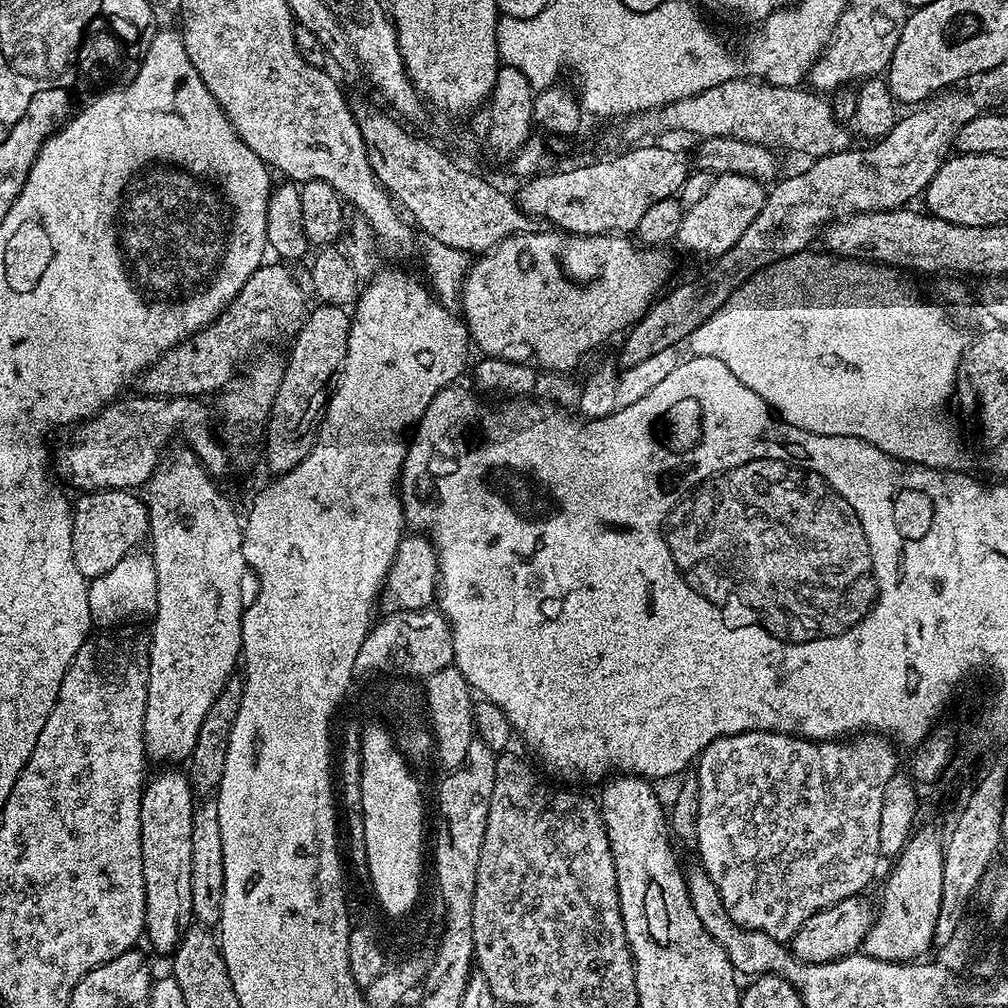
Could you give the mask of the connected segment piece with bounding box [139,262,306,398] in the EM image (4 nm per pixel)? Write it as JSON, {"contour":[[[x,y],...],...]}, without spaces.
{"contour":[[[265,262],[260,265],[254,274],[242,286],[242,290],[232,299],[231,304],[212,321],[206,328],[200,329],[187,340],[181,340],[176,347],[163,356],[159,356],[154,363],[149,364],[139,377],[139,391],[146,396],[158,396],[161,398],[171,398],[174,396],[190,396],[193,398],[204,398],[207,392],[219,393],[233,383],[232,375],[236,372],[236,367],[247,358],[252,352],[255,344],[260,344],[263,340],[268,340],[271,336],[276,336],[279,332],[295,333],[300,327],[305,315],[304,292],[296,285],[296,280],[287,272],[285,265],[280,262]]]}

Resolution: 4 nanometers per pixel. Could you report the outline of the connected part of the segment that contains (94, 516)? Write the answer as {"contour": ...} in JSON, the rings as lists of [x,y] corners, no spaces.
{"contour":[[[107,488],[105,492],[90,492],[81,495],[80,501],[75,501],[72,509],[72,553],[74,554],[74,562],[78,566],[78,570],[86,578],[101,576],[110,570],[114,570],[114,566],[118,562],[122,562],[122,558],[127,556],[137,546],[145,543],[146,537],[149,535],[148,526],[148,505],[143,499],[136,497],[137,493],[132,490],[123,488]]]}

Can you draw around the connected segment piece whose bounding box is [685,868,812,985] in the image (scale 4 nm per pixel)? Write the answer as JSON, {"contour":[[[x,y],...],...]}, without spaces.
{"contour":[[[697,868],[692,872],[689,871],[685,880],[695,914],[701,919],[702,926],[709,931],[710,936],[726,950],[726,956],[730,958],[732,968],[739,975],[755,978],[770,973],[782,977],[792,985],[803,983],[804,980],[812,978],[812,963],[806,963],[806,961],[796,958],[792,950],[787,948],[781,941],[762,931],[752,931],[738,926],[730,918],[723,900],[721,900],[721,894],[704,869]]]}

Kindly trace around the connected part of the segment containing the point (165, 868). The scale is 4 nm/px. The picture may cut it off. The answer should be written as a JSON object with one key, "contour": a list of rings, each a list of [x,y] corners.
{"contour":[[[183,771],[160,772],[144,785],[144,793],[140,799],[142,878],[146,886],[144,931],[146,940],[165,954],[176,951],[180,940],[194,924],[190,894],[190,830],[193,807],[192,782]]]}

